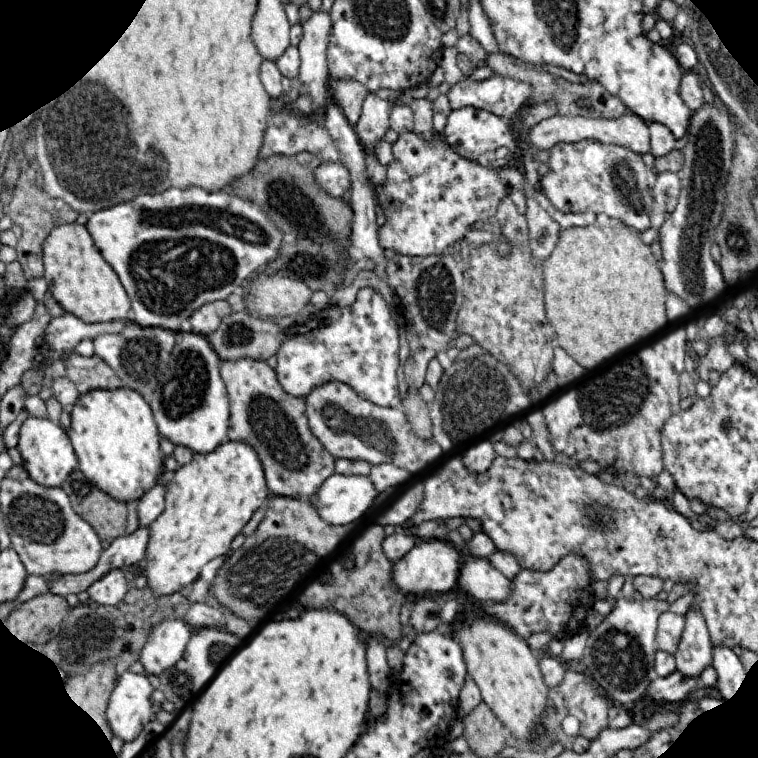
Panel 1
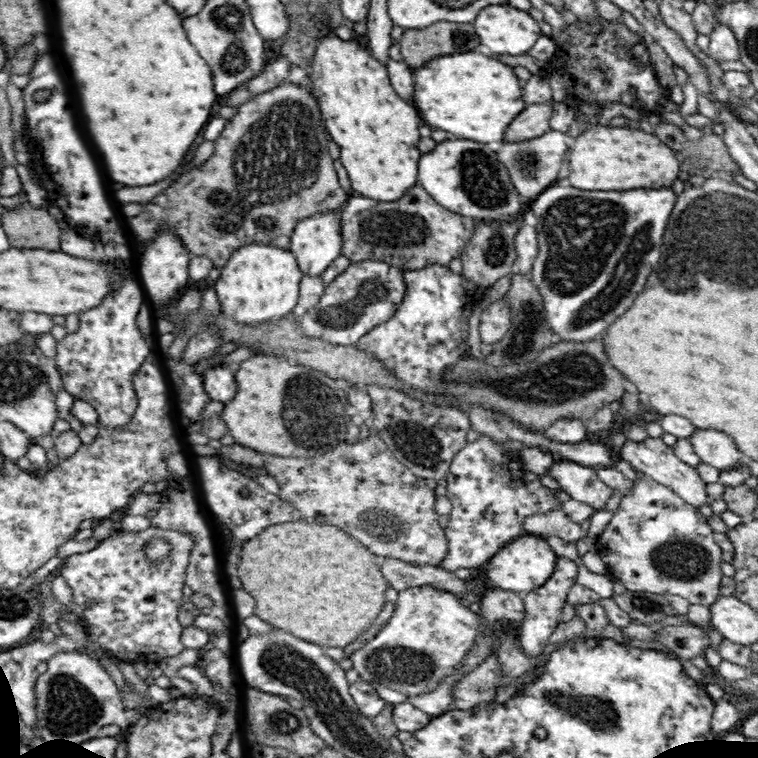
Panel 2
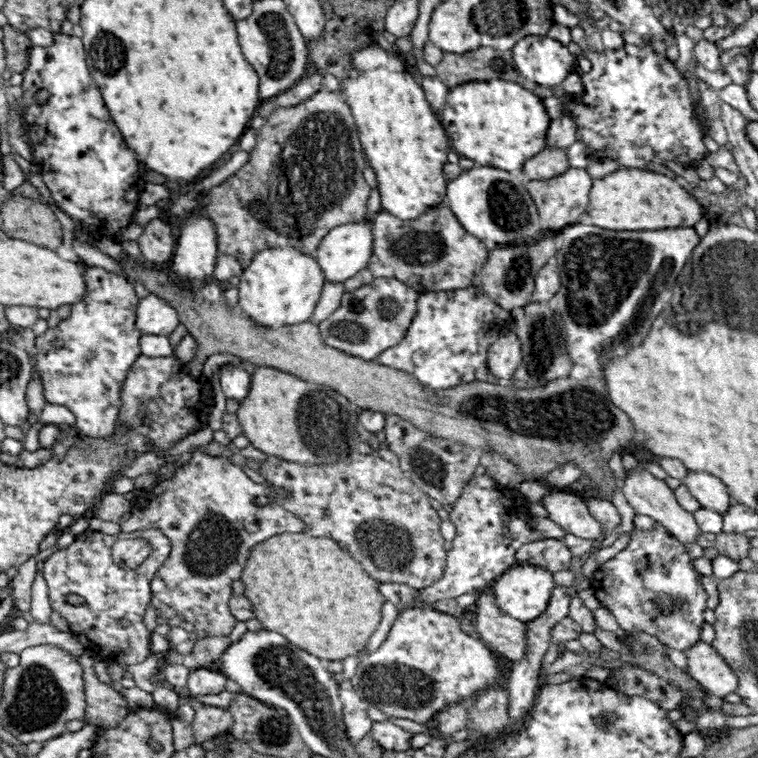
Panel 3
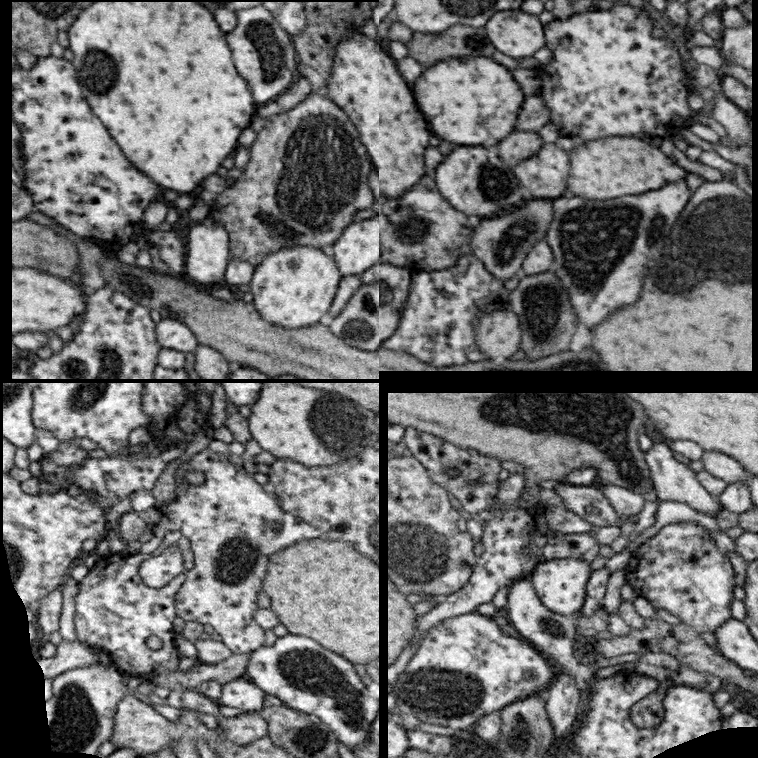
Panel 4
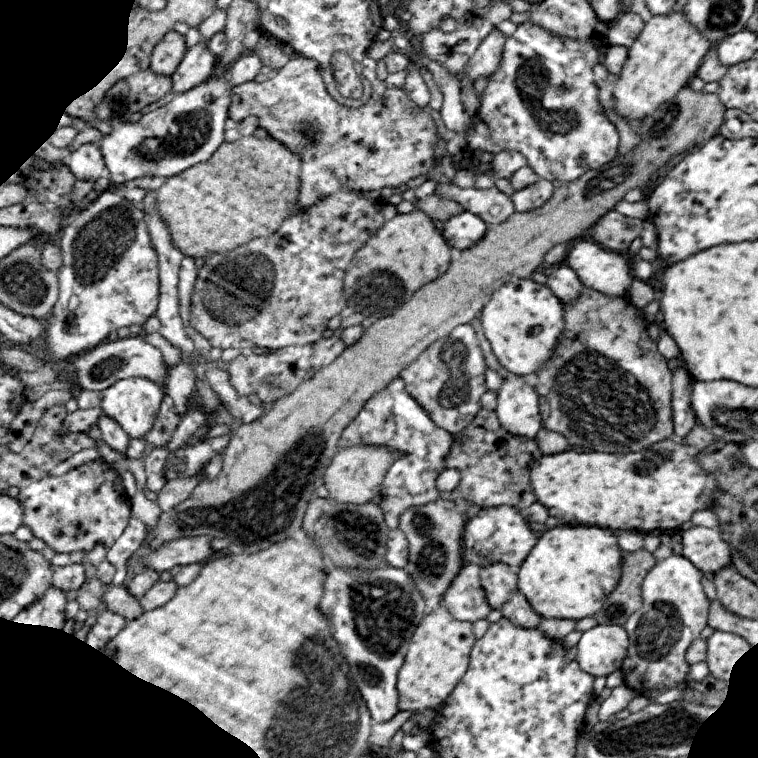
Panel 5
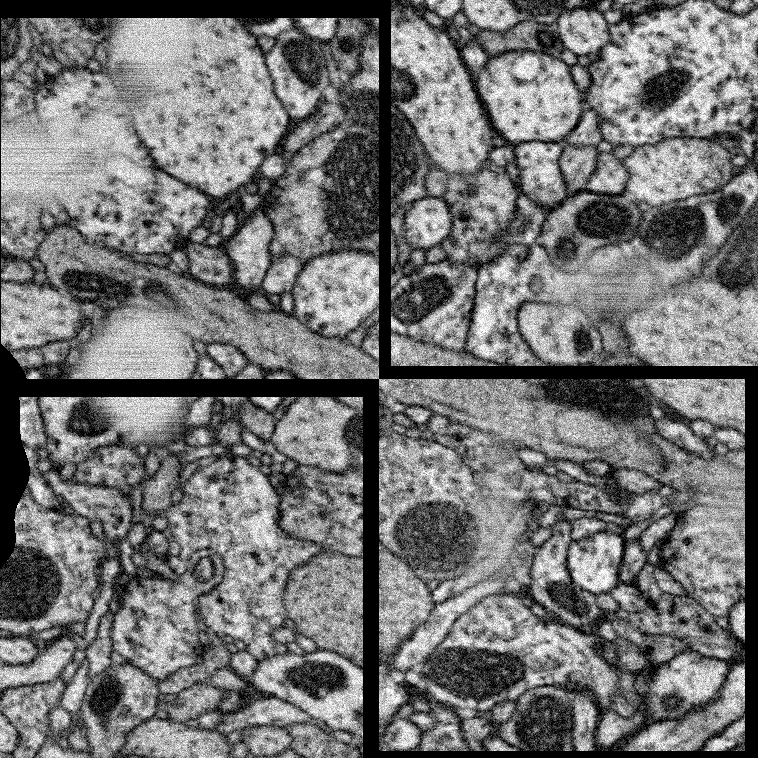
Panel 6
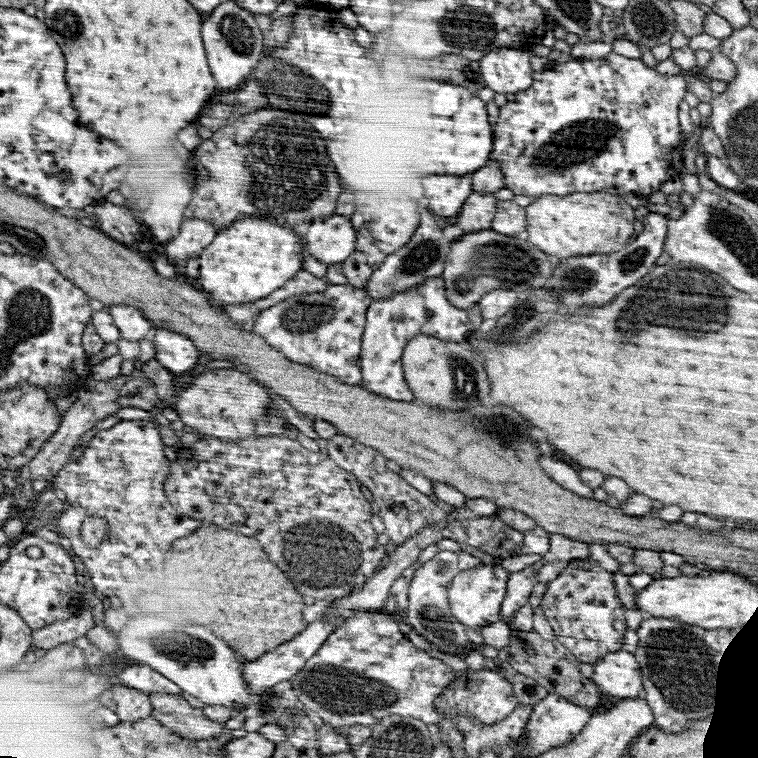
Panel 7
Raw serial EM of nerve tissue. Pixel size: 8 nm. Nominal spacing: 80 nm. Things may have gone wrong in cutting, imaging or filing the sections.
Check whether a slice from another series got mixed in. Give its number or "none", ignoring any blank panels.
none

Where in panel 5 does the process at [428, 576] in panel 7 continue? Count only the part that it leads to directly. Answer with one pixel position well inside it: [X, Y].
[98, 368]

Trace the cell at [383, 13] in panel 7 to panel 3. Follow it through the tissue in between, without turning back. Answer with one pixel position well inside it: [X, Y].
[400, 19]

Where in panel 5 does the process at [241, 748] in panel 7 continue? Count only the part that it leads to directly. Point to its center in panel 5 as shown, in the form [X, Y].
[85, 161]

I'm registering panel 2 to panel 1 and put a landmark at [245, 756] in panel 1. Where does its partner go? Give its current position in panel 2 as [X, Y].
[102, 31]

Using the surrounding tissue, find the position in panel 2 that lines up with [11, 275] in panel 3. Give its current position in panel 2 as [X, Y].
[13, 282]

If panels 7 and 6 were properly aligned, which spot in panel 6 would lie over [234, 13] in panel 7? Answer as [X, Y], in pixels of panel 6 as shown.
[295, 38]

